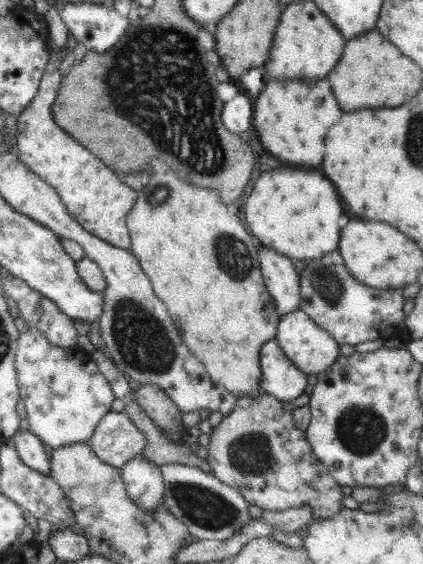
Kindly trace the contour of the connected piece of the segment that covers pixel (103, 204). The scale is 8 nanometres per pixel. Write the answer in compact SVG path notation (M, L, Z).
M60 50L49 54L46 71L43 72L36 96L20 115L17 115L17 158L56 190L68 214L80 227L114 247L130 250L131 237L127 229L127 215L134 208L139 190L122 183L120 175L114 175L102 160L96 159L96 155L76 142L54 122L52 105L63 79L60 75L60 59Z

